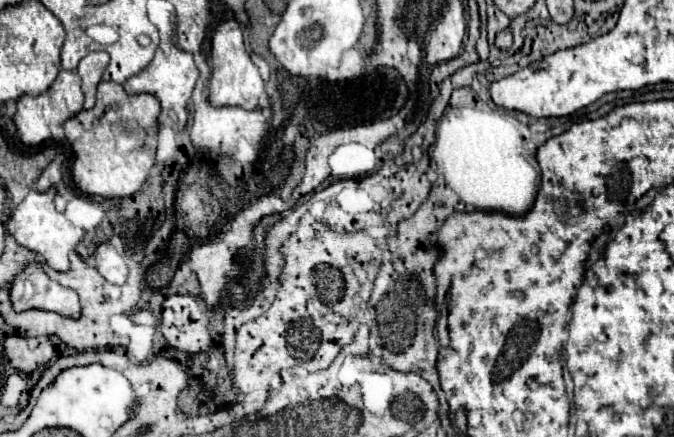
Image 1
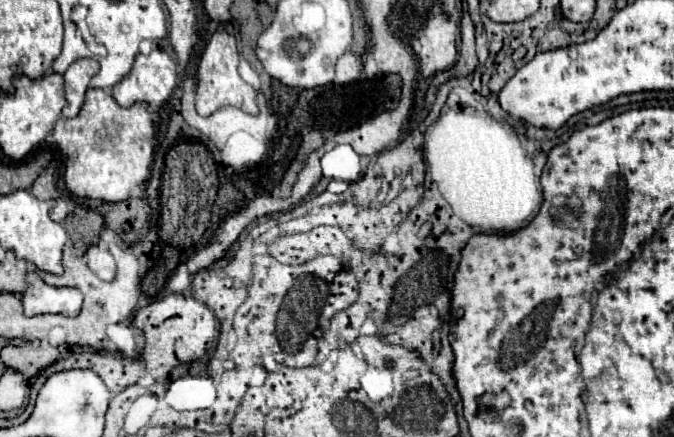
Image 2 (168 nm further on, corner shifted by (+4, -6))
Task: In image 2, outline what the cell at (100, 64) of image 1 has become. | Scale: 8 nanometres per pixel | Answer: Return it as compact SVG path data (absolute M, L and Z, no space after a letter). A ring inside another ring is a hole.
M82 58L76 60L64 74L64 84L66 84L66 98L68 98L68 106L64 110L64 114L68 118L74 118L86 98L86 90L88 84L92 80L92 76L100 70L100 64L94 58Z

